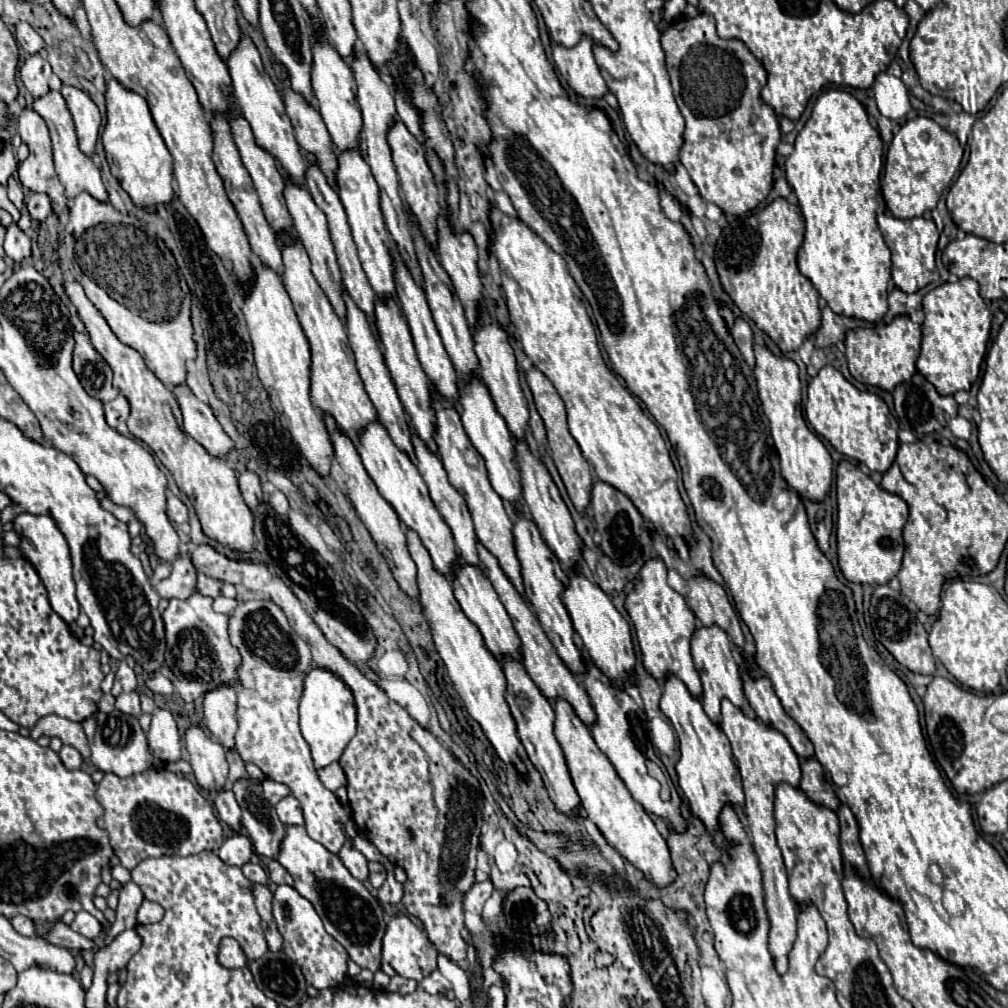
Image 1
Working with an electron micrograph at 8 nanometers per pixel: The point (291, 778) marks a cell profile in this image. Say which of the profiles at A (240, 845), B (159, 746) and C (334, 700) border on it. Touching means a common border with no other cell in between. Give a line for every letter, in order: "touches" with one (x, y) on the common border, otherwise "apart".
A: apart
B: apart
C: touches (299, 723)

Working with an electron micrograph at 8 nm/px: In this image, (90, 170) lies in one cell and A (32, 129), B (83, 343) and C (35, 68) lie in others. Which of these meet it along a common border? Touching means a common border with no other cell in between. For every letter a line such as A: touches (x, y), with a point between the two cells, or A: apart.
A: touches (52, 151)
B: apart
C: touches (41, 96)

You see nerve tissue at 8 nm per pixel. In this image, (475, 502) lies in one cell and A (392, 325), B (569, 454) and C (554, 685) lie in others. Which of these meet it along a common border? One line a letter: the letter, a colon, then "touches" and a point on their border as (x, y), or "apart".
A: touches (435, 420)
B: apart
C: touches (500, 567)

